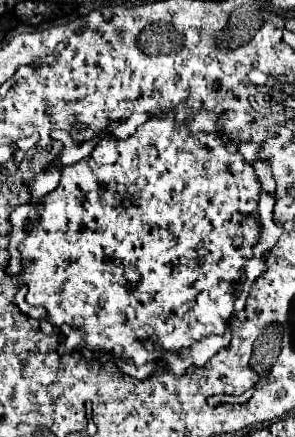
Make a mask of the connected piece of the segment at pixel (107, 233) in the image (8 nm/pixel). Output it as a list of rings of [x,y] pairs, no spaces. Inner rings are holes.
[[[169,113],[169,115],[165,115],[165,117],[153,117],[153,119],[149,119],[147,123],[143,123],[143,125],[135,131],[135,135],[131,135],[131,137],[125,139],[125,141],[117,141],[113,135],[107,133],[107,135],[101,137],[101,141],[99,141],[97,147],[93,149],[91,157],[79,161],[77,165],[63,167],[59,187],[45,199],[45,207],[43,207],[43,211],[41,211],[39,225],[35,225],[35,227],[31,229],[31,235],[19,245],[19,251],[21,251],[21,257],[23,257],[21,263],[23,263],[23,269],[25,269],[23,275],[21,275],[21,279],[23,279],[23,283],[29,287],[29,293],[27,293],[25,299],[27,299],[31,305],[43,305],[43,307],[47,309],[47,317],[49,317],[49,321],[51,321],[53,325],[61,327],[63,323],[69,323],[69,325],[75,327],[75,329],[83,329],[83,331],[87,333],[87,345],[79,345],[81,351],[83,351],[83,347],[89,347],[91,351],[103,351],[103,353],[109,353],[109,355],[115,355],[115,357],[131,357],[131,359],[135,361],[135,365],[143,365],[145,361],[163,359],[163,357],[159,355],[159,349],[181,351],[183,347],[191,347],[195,341],[207,337],[209,333],[223,333],[223,331],[225,331],[225,321],[233,315],[233,303],[235,303],[235,299],[239,297],[239,291],[241,291],[243,265],[245,265],[245,261],[253,255],[253,253],[251,253],[251,247],[257,243],[257,229],[259,229],[259,225],[257,225],[257,221],[255,221],[255,215],[257,215],[257,195],[259,195],[259,191],[261,191],[261,185],[259,185],[259,181],[257,181],[257,177],[255,177],[255,171],[253,171],[253,167],[251,167],[249,163],[245,163],[245,161],[241,159],[237,147],[233,147],[229,141],[225,143],[221,137],[217,137],[217,133],[195,135],[195,137],[189,135],[185,127],[175,127],[175,123],[173,123],[173,113]]]

